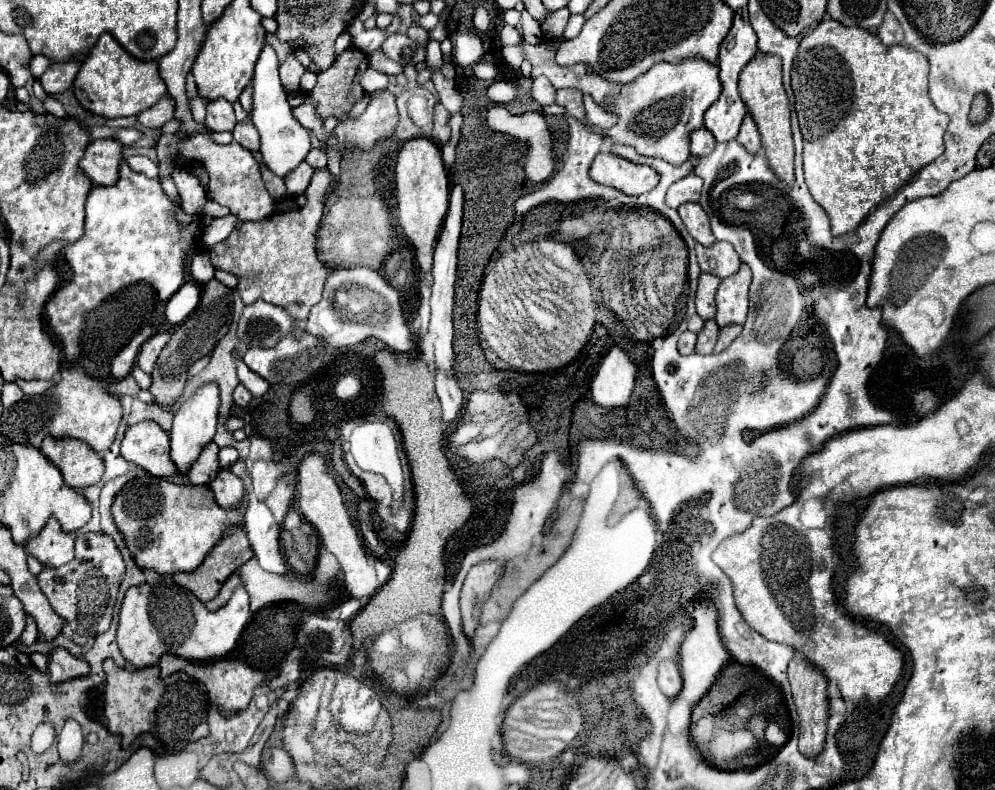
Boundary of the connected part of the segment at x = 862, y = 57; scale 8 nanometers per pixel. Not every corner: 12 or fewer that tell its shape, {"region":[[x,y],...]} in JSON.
{"region":[[822,20],[792,90],[832,234],[944,152],[928,60]]}

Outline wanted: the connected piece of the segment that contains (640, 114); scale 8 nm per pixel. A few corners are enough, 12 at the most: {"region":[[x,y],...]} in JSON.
{"region":[[660,62],[620,88],[614,144],[680,166],[718,100],[716,64]]}

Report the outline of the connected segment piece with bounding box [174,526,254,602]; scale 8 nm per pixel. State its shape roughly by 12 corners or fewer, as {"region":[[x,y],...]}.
{"region":[[228,526],[196,570],[174,582],[208,602],[254,554],[244,526]]}

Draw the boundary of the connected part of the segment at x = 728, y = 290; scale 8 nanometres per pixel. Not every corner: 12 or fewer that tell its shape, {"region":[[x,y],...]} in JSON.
{"region":[[746,264],[720,282],[716,324],[744,324],[752,272]]}

